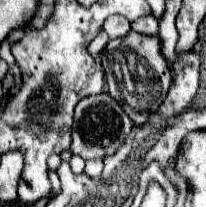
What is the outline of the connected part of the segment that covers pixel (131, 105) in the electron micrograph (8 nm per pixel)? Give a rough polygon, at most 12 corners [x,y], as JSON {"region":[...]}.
{"region":[[132,30],[100,58],[108,94],[136,126],[174,78],[158,36]]}

